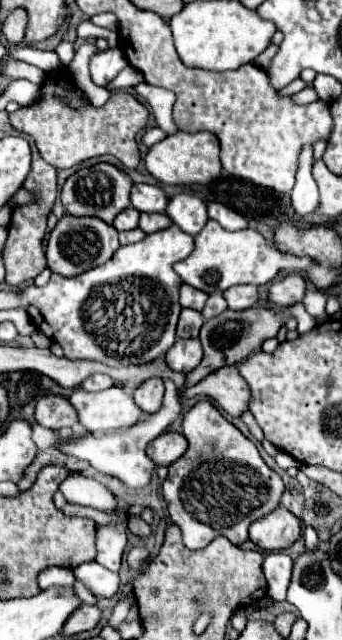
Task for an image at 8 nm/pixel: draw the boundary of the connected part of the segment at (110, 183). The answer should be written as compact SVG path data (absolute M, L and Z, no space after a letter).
M98 162L90 168L80 168L76 174L72 174L62 192L62 204L68 210L68 214L72 216L96 216L100 220L104 220L106 224L112 224L112 220L116 218L116 214L120 214L122 210L126 210L130 206L130 188L132 188L132 180L126 172L118 170L114 164L108 162Z

